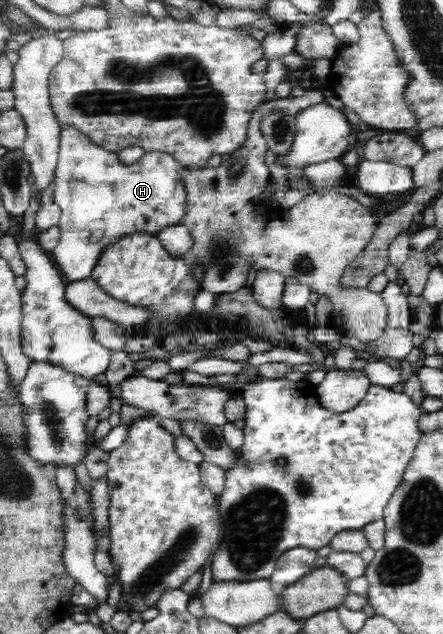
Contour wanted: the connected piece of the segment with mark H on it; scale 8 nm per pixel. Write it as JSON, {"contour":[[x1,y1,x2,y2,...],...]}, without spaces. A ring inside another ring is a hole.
{"contour":[[63,125,54,173,54,204,61,210,60,240,51,252,51,263,64,282,89,278,105,246,122,235,139,230,157,236,166,227,181,223,186,197,178,169,175,158,159,151,147,152,139,162,125,166,117,153,103,150,76,126]]}

